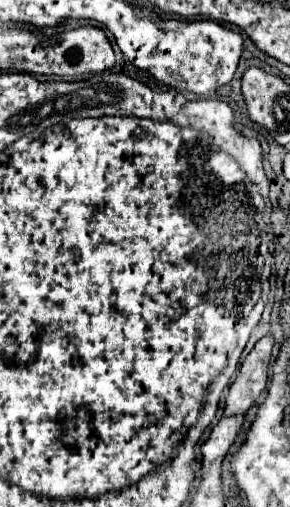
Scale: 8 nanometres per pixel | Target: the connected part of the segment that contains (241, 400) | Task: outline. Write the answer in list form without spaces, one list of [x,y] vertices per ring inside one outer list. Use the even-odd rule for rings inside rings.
[[[264,336],[244,358],[240,372],[234,384],[230,386],[230,392],[226,398],[226,414],[246,412],[252,406],[252,402],[256,402],[260,392],[266,388],[272,348],[274,348],[274,338]]]

